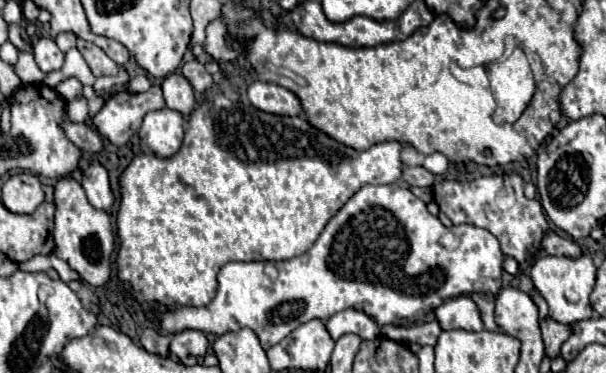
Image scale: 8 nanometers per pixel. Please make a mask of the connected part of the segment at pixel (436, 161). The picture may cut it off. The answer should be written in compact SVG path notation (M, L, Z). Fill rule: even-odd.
M429 154L429 156L425 156L423 166L425 166L431 174L439 176L439 174L445 174L445 172L447 172L449 162L447 162L447 158L445 158L443 154Z

